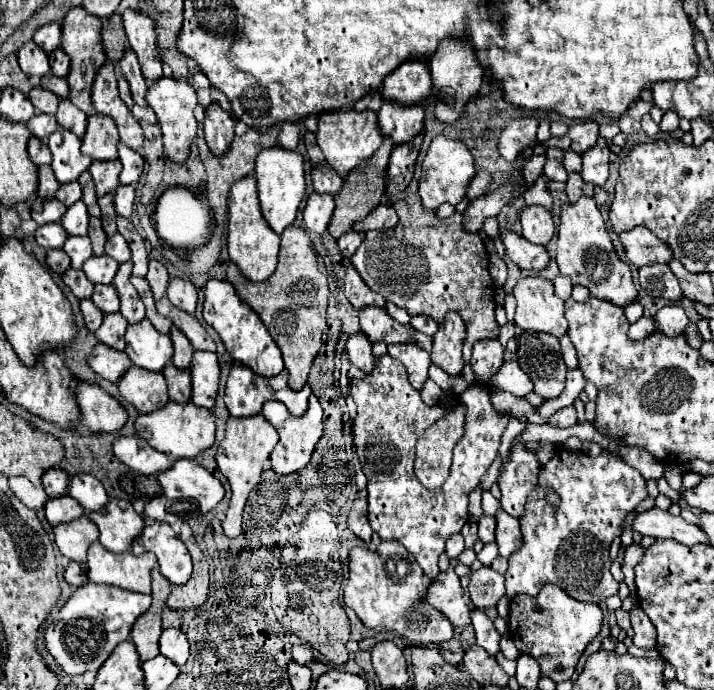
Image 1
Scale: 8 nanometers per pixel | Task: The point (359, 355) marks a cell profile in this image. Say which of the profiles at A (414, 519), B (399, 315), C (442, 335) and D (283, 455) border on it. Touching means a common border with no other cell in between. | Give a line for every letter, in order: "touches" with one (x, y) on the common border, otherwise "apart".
A: touches (373, 367)
B: apart
C: apart
D: apart

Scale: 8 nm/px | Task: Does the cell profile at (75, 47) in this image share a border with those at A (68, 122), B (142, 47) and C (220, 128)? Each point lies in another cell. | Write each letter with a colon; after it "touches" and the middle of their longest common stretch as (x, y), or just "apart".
A: touches (77, 107)
B: apart
C: apart

